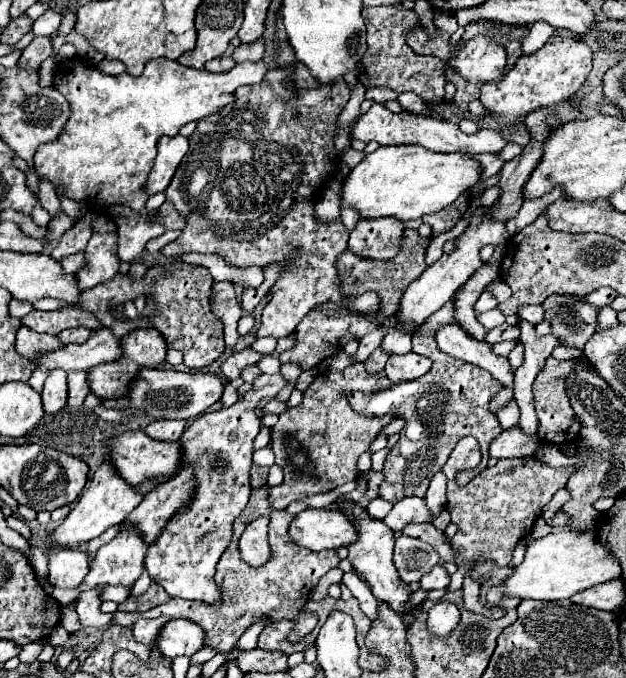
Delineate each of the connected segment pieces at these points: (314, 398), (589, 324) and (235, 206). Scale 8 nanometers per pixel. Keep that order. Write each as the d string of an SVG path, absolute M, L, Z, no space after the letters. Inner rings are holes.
M355 364L351 368L345 368L341 372L321 372L315 376L311 386L303 392L303 402L297 408L285 410L279 414L279 422L273 426L272 450L275 454L275 464L283 468L285 472L285 482L281 486L269 488L269 502L273 508L283 510L289 502L297 500L299 494L317 494L325 492L329 486L339 486L349 480L357 478L357 458L369 448L369 444L377 438L379 430L393 418L393 416L381 416L381 418L365 418L363 414L357 414L349 402L347 394L351 392L379 392L389 388L391 382L383 372L379 374L367 374L361 364ZM283 432L291 434L301 442L301 446L309 452L309 458L315 464L313 478L299 478L293 474L293 468L287 464L287 452L283 442Z
M549 294L541 306L545 308L543 320L547 320L551 324L551 334L555 338L559 338L561 346L577 348L579 352L583 352L585 342L597 330L597 308L591 306L591 304L587 304L585 300L573 298L571 294Z
M301 62L295 66L295 86L297 90L295 92L289 92L285 86L283 86L283 80L285 80L285 72L279 70L279 68L269 68L263 82L259 84L251 84L251 86L241 86L233 98L235 102L231 102L229 106L223 106L219 112L215 114L209 114L205 118L201 118L197 122L197 130L189 136L189 154L181 160L181 166L177 168L171 184L167 186L165 190L165 196L167 196L167 202L171 202L177 212L185 218L185 228L181 230L179 238L169 242L161 254L167 256L167 258L173 258L177 260L179 254L189 254L189 252L199 252L199 254L217 254L221 256L229 266L237 266L237 268L247 268L247 266L265 266L269 262L283 262L283 258L287 254L293 254L295 250L299 250L299 258L295 258L285 272L279 274L279 280L277 284L271 288L271 300L265 304L263 312L261 312L261 324L257 328L257 334L255 338L263 338L263 336L273 336L273 338L281 338L281 336L291 336L295 332L295 326L297 322L317 304L321 302L327 302L327 300L335 300L335 302L343 302L343 294L339 290L339 278L337 278L337 270L335 270L335 258L347 248L347 238L349 238L349 232L343 228L341 222L329 222L329 224L323 224L323 222L317 222L315 216L313 216L313 206L315 206L315 194L319 192L319 188L323 186L323 180L335 170L335 158L337 158L337 150L333 146L333 136L335 136L335 124L337 124L337 116L339 112L343 110L343 106L347 104L349 100L349 88L347 84L341 80L337 82L337 86L317 86L317 82L313 82L313 76L309 74L309 70L305 70L305 66L301 66Z

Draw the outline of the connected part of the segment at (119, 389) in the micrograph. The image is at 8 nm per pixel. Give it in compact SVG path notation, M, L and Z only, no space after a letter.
M141 328L141 330L133 330L133 332L125 334L125 338L121 338L121 356L117 360L89 368L87 376L89 376L91 392L97 394L99 398L125 396L125 390L129 388L129 382L137 374L137 368L141 368L141 366L155 368L157 364L161 364L165 360L165 352L167 352L167 346L165 346L161 332L157 332L153 328Z

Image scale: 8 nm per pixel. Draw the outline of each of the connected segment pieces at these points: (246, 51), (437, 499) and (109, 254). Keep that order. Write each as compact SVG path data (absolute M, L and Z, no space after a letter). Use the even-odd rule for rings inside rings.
M257 40L253 44L239 44L233 50L233 60L235 64L243 64L243 62L259 62L263 56L265 48L263 48L263 40Z
M437 472L437 476L433 476L433 480L429 484L425 502L433 516L437 516L445 508L445 484L447 484L447 478L443 472Z
M95 232L85 250L85 266L75 274L79 290L89 290L101 282L111 280L119 272L117 234Z

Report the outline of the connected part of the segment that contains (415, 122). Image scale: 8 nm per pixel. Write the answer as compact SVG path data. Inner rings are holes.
M373 104L353 126L351 136L363 142L377 142L381 146L387 144L419 144L425 146L433 152L463 152L463 154L479 154L479 152L489 152L489 154L499 154L507 144L509 138L503 136L501 130L481 130L477 134L463 134L457 124L445 120L435 120L431 116L417 116L411 112L401 112L393 114L389 112L383 104Z

